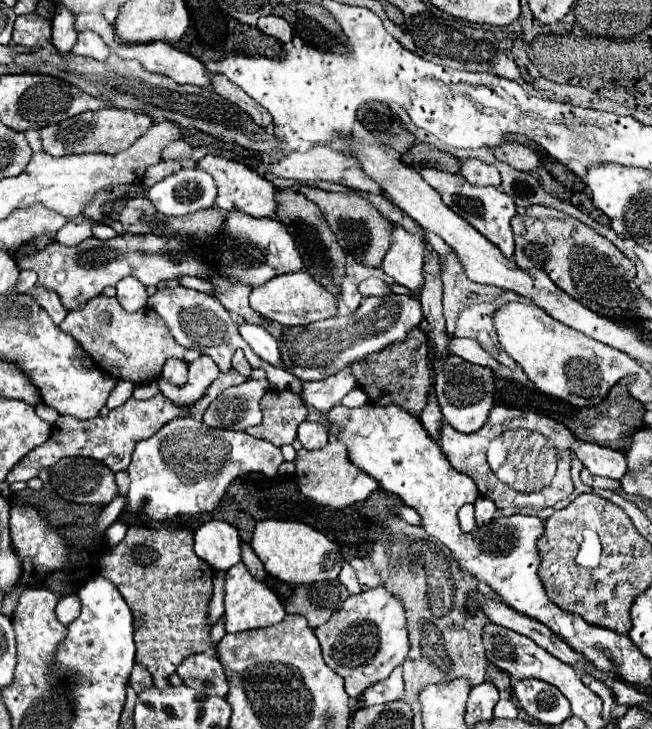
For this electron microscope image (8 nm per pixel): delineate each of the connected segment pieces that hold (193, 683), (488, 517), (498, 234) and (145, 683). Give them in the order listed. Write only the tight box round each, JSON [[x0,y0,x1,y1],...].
[[177,653,229,697],[473,497,497,527],[419,169,517,259],[131,663,153,695]]

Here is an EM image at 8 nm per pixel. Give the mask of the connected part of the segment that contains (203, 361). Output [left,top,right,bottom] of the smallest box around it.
[159,355,219,405]

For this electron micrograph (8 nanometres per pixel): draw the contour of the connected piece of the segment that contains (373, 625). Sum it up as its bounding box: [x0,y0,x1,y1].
[315,585,409,699]

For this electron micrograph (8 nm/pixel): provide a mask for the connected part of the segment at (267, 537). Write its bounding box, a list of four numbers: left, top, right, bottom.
[251,519,343,585]

